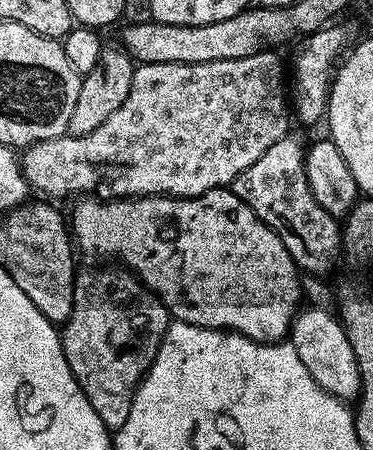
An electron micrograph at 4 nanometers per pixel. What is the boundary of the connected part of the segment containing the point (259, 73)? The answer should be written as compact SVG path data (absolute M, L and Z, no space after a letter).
M269 48L259 50L254 56L246 56L238 60L214 60L213 62L191 62L182 64L181 62L163 62L162 64L150 64L145 62L136 66L136 71L130 84L130 96L122 100L122 108L118 112L113 112L106 119L106 124L94 128L94 132L89 134L77 134L75 136L61 136L34 142L23 151L20 158L20 168L24 171L24 179L33 191L41 190L49 199L64 198L67 194L72 194L75 190L80 192L94 192L95 197L101 200L111 200L113 198L151 198L153 196L167 196L170 198L196 198L200 194L205 194L211 190L231 187L232 181L270 144L278 144L289 133L288 114L290 118L290 106L286 101L286 62L279 58L275 49Z

